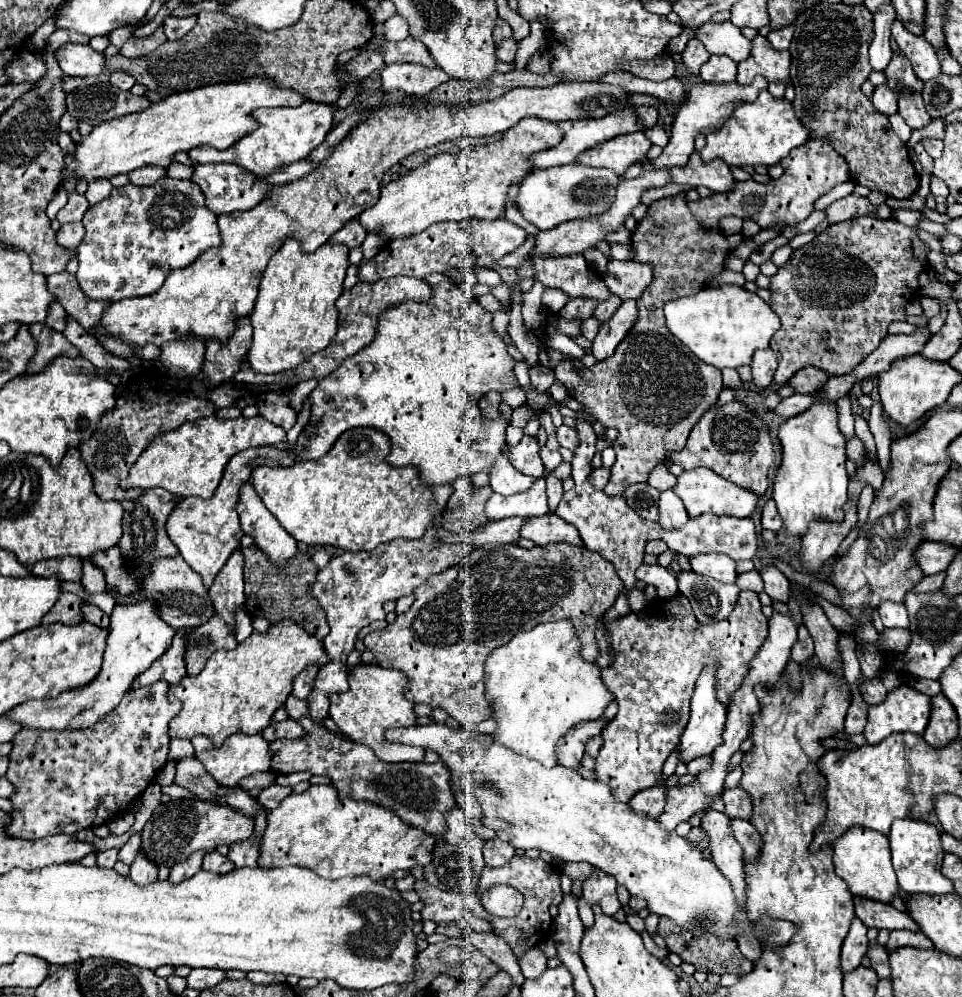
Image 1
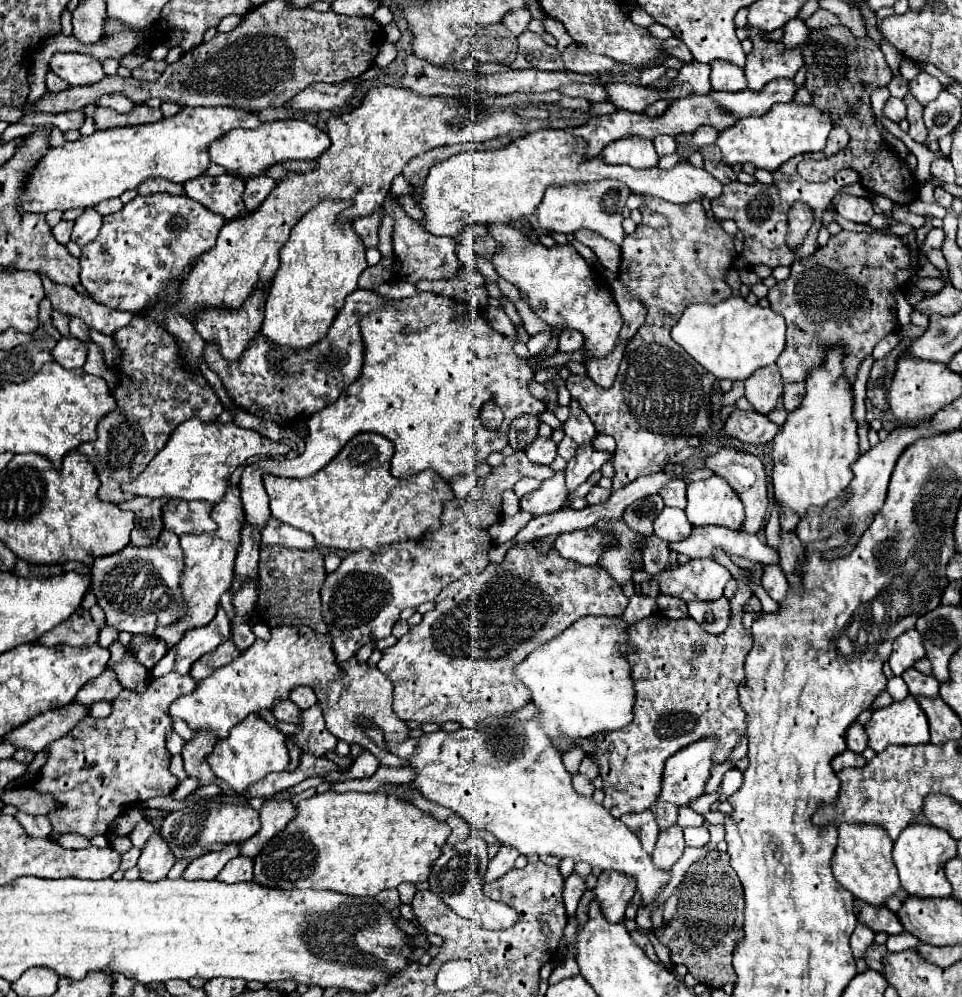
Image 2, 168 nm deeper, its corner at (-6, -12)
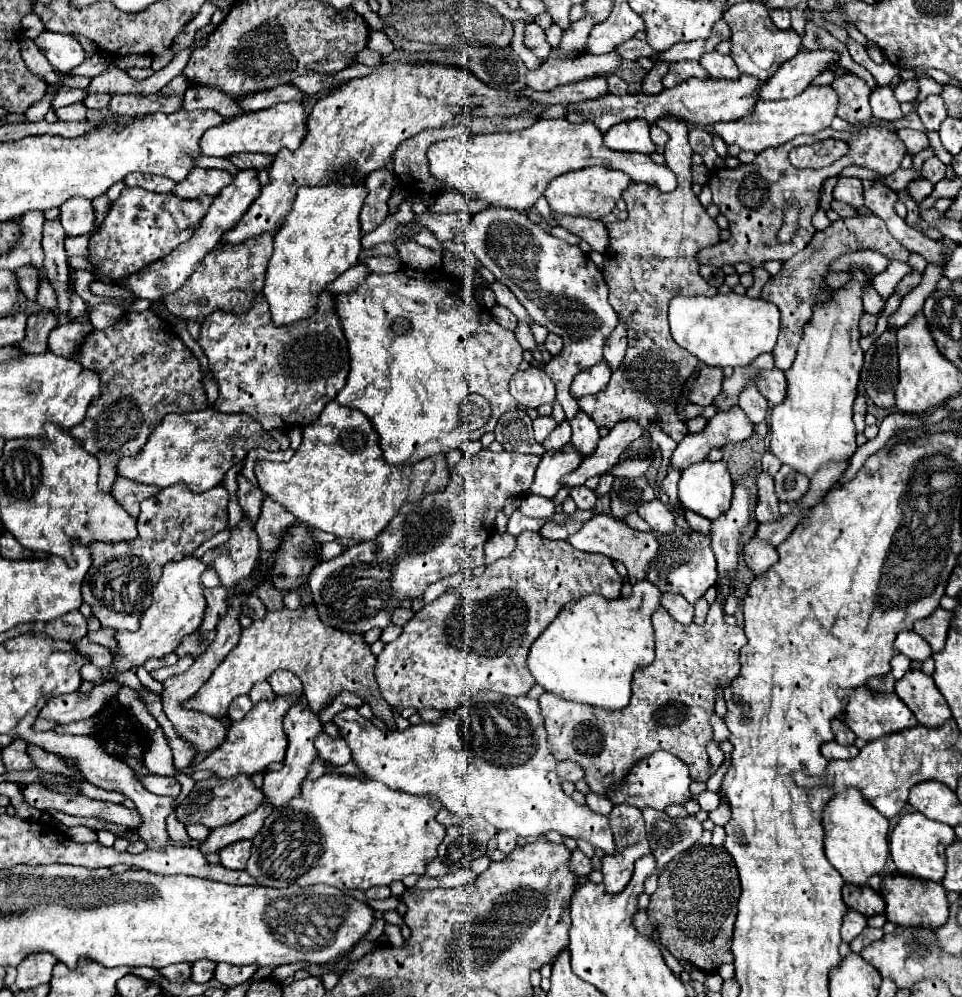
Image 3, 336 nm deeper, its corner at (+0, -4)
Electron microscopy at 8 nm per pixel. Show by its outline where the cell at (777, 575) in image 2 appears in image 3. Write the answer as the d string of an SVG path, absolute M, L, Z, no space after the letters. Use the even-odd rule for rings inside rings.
M752 537L744 545L742 555L754 575L764 575L764 571L768 571L778 561L778 551L774 547L770 547L766 541L760 541L756 537Z

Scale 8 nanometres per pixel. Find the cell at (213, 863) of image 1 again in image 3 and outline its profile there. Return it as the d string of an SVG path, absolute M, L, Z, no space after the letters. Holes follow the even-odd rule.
M238 841L220 851L220 865L226 869L244 869L250 855L250 841Z

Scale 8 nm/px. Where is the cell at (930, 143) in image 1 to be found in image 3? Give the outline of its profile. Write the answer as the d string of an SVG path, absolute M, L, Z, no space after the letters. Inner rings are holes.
M930 157L930 159L926 159L924 165L922 165L922 175L924 175L924 179L928 179L930 183L938 183L938 181L942 181L944 175L946 175L946 165L944 165L938 157Z

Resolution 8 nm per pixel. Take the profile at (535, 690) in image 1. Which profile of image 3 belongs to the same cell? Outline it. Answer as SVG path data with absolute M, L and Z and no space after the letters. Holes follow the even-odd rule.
M650 581L634 585L632 597L608 601L588 595L568 603L554 623L532 643L526 665L544 691L566 701L600 709L624 709L630 703L632 673L654 661L654 631L650 617L660 607L660 591Z

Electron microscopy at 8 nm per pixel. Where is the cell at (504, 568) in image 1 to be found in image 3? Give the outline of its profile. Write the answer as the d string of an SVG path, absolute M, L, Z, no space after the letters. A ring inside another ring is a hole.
M524 531L516 537L514 551L486 565L480 577L466 579L458 585L458 591L446 591L430 605L424 605L402 629L398 639L384 645L374 667L376 681L382 697L394 707L404 709L440 709L452 711L464 703L466 697L480 691L494 691L508 697L526 695L534 679L526 669L526 655L536 637L554 621L562 607L570 601L578 601L584 595L602 595L606 599L618 599L622 589L622 577L614 569L612 559L598 553L584 553L568 545L566 541L552 541L538 531Z

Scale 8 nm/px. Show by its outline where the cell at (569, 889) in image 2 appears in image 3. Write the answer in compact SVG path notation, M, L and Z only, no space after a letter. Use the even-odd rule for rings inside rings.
M576 849L576 851L572 853L572 859L570 859L570 871L576 873L578 877L584 877L584 875L588 875L588 873L592 871L590 859L588 859L580 849Z

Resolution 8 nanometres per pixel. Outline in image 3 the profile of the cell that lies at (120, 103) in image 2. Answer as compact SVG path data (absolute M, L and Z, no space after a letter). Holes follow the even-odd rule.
M94 93L94 95L88 95L84 99L84 105L88 109L104 109L104 107L108 107L108 103L110 103L110 95L108 93Z

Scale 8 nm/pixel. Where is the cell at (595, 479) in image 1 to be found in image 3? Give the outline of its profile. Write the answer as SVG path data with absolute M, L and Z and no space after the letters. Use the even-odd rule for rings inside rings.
M586 485L574 487L570 491L570 497L576 501L578 509L592 509L596 505L596 493L594 493L594 489L588 489Z

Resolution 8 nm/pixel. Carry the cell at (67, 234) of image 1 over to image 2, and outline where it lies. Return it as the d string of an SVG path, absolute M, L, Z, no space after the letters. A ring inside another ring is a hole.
M86 209L76 221L72 229L72 241L78 243L80 247L88 245L100 231L102 227L102 217L94 209Z

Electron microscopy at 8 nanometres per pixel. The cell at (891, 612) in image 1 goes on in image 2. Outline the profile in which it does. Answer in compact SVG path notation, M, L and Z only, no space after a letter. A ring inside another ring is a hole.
M910 629L894 641L894 649L892 649L888 663L890 663L890 669L894 671L894 675L902 675L906 669L910 669L922 657L926 657L922 639L916 629Z

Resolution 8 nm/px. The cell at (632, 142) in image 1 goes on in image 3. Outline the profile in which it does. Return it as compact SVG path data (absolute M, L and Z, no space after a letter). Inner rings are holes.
M640 119L632 123L620 123L604 135L604 145L612 151L628 151L628 153L636 151L636 153L652 155L656 151L656 145L652 143L648 129L650 125Z

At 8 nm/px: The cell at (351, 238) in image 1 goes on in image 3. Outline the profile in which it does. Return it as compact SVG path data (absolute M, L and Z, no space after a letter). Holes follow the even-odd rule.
M388 169L374 171L366 177L364 185L368 189L368 197L360 211L360 227L362 233L374 231L388 217L388 195L396 183L396 177Z

